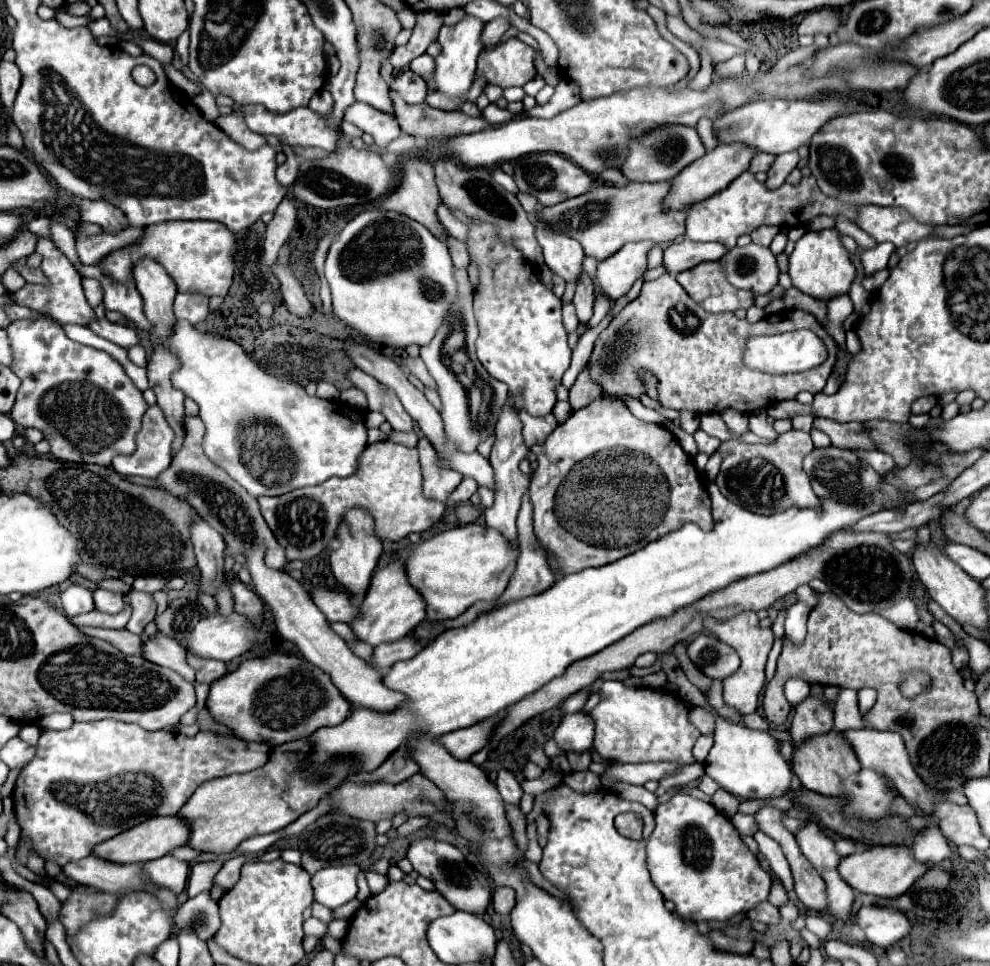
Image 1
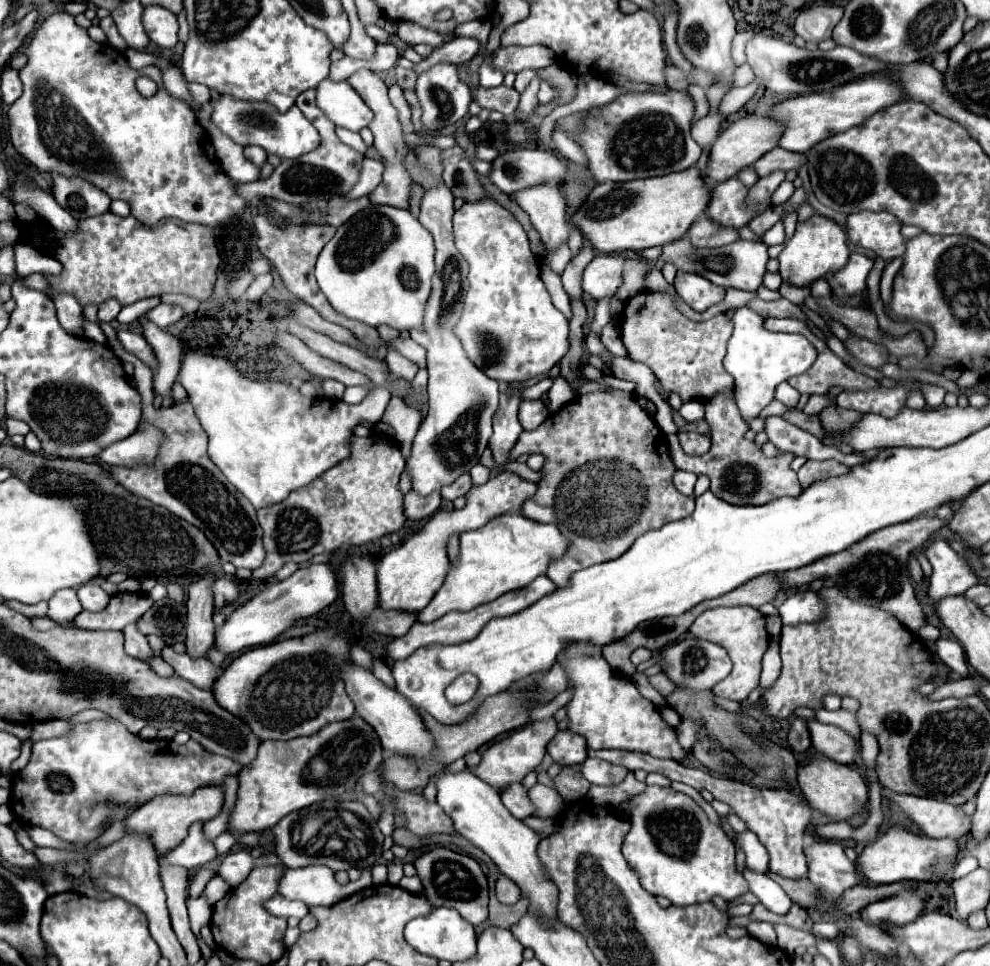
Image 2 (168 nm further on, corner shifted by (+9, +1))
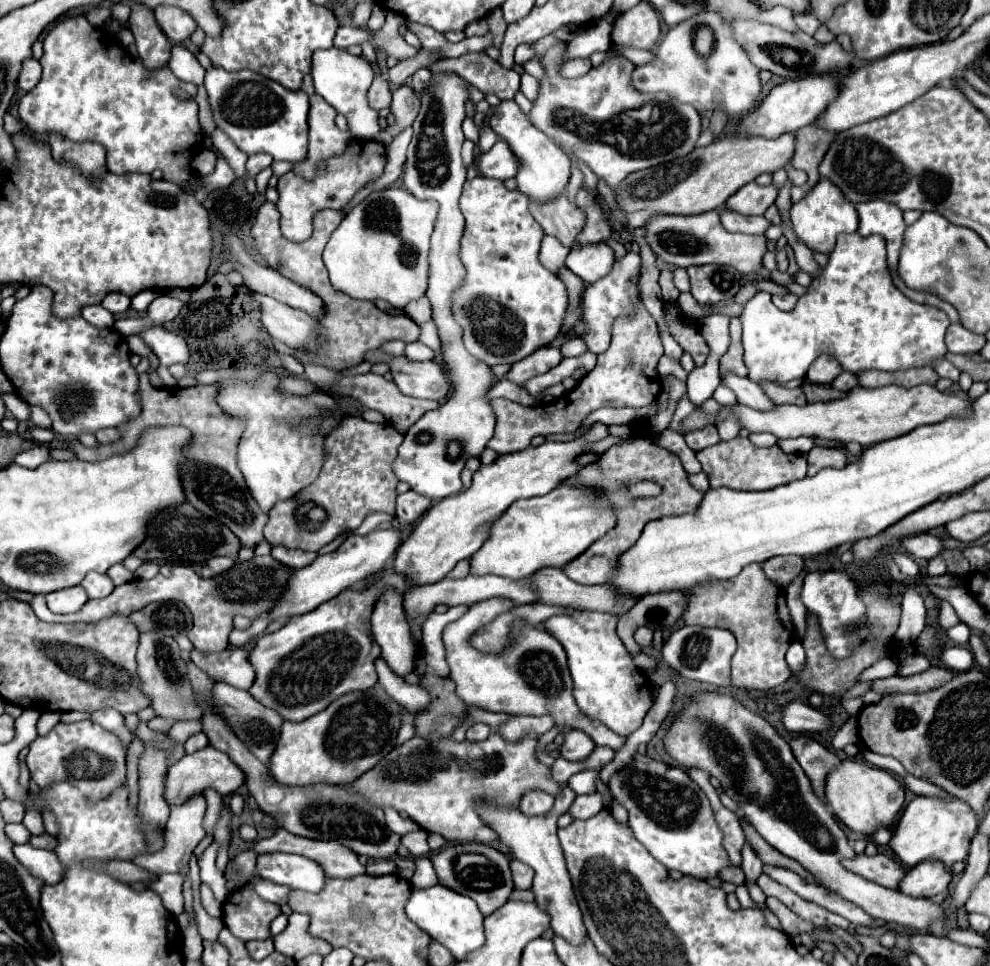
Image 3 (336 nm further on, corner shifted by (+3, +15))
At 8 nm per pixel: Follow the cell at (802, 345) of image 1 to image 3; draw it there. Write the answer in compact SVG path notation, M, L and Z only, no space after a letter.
M848 233L838 237L836 247L830 255L828 265L822 269L820 277L814 277L808 293L798 299L798 305L792 311L780 311L770 301L770 293L756 293L740 313L742 321L742 345L744 345L744 365L748 369L748 379L754 383L776 383L784 385L790 379L804 377L810 363L826 353L840 361L846 371L858 373L866 369L880 371L900 371L910 367L930 365L932 359L942 359L946 353L944 333L950 325L944 311L920 305L902 295L888 273L886 265L886 247L880 235L862 237L858 233Z

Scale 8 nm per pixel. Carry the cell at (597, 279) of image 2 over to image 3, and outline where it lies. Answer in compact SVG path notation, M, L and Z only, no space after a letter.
M608 243L572 247L566 257L566 267L584 283L594 283L610 273L614 265L614 249Z

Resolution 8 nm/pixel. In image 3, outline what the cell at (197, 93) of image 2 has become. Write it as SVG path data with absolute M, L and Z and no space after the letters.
M174 45L172 47L172 55L170 55L170 61L168 61L168 67L182 81L190 81L194 85L202 85L204 83L204 73L206 73L204 67L198 63L196 55L190 53L182 45Z

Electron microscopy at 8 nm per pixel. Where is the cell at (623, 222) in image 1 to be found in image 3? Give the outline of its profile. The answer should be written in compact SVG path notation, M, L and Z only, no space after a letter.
M790 133L778 139L732 137L716 139L708 147L698 147L682 159L630 173L614 189L618 207L622 209L622 225L626 225L626 229L638 229L646 227L654 215L700 215L720 209L736 189L754 181L760 173L786 167L792 153L794 137Z

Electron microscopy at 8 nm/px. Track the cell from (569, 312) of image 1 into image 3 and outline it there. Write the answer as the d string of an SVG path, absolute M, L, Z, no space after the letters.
M546 235L546 237L542 239L542 247L540 247L540 263L542 263L548 271L552 271L554 275L558 275L558 271L564 267L564 259L566 259L568 253L570 253L568 247L560 245L558 239Z

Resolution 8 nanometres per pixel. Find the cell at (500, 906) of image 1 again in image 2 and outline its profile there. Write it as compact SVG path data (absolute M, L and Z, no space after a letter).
M500 875L498 881L496 881L496 897L500 899L500 903L514 905L520 899L520 887L514 881Z

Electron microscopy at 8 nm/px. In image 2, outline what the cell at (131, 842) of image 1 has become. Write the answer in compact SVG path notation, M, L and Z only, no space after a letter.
M198 787L194 795L158 795L148 803L140 805L132 817L126 821L128 833L148 833L154 839L156 851L162 855L164 851L174 849L188 835L188 827L194 821L210 821L214 819L224 805L224 789L222 787Z

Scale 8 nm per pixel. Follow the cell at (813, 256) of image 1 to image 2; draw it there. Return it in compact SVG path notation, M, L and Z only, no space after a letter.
M812 215L806 221L798 221L796 233L784 241L784 251L778 255L780 275L792 285L810 285L812 281L824 277L828 271L836 271L846 265L850 249L846 245L846 233L842 225L824 215Z

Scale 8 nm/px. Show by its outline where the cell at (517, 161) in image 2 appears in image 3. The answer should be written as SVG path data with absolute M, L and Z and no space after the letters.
M502 139L496 141L496 145L488 153L480 155L480 171L486 177L506 181L510 177L516 177L518 169L520 169L518 157L512 153L510 145L504 143Z

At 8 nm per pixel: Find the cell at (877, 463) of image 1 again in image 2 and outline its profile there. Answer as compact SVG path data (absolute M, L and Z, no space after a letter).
M766 417L766 429L770 443L774 443L780 451L790 451L794 455L802 455L806 459L816 459L816 461L826 461L826 459L836 459L838 463L846 463L848 467L860 465L866 459L858 453L844 455L840 453L838 447L828 447L824 445L818 437L798 429L796 425L784 421L782 417Z

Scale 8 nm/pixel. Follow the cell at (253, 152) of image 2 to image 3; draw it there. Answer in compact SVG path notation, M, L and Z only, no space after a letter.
M254 153L246 161L246 169L250 177L256 177L264 167L270 167L270 163L272 163L272 157L268 153Z

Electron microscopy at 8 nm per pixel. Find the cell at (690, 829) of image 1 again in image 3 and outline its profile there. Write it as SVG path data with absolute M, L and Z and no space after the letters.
M638 759L634 765L622 769L610 779L610 791L614 799L628 809L628 825L638 837L638 841L650 851L650 855L660 861L668 871L680 871L682 875L690 875L694 879L712 879L718 877L724 867L732 867L728 853L722 847L722 831L714 821L714 813L704 791L686 775L684 769L668 767L662 761L644 763Z

